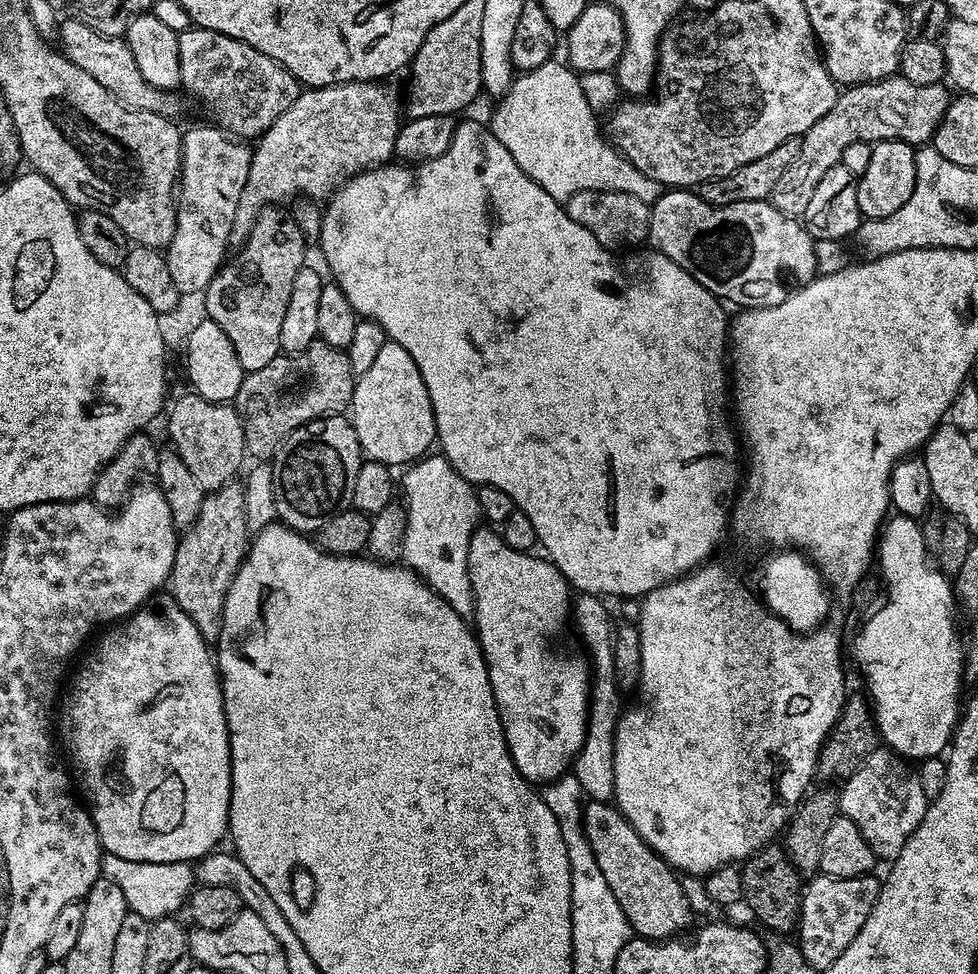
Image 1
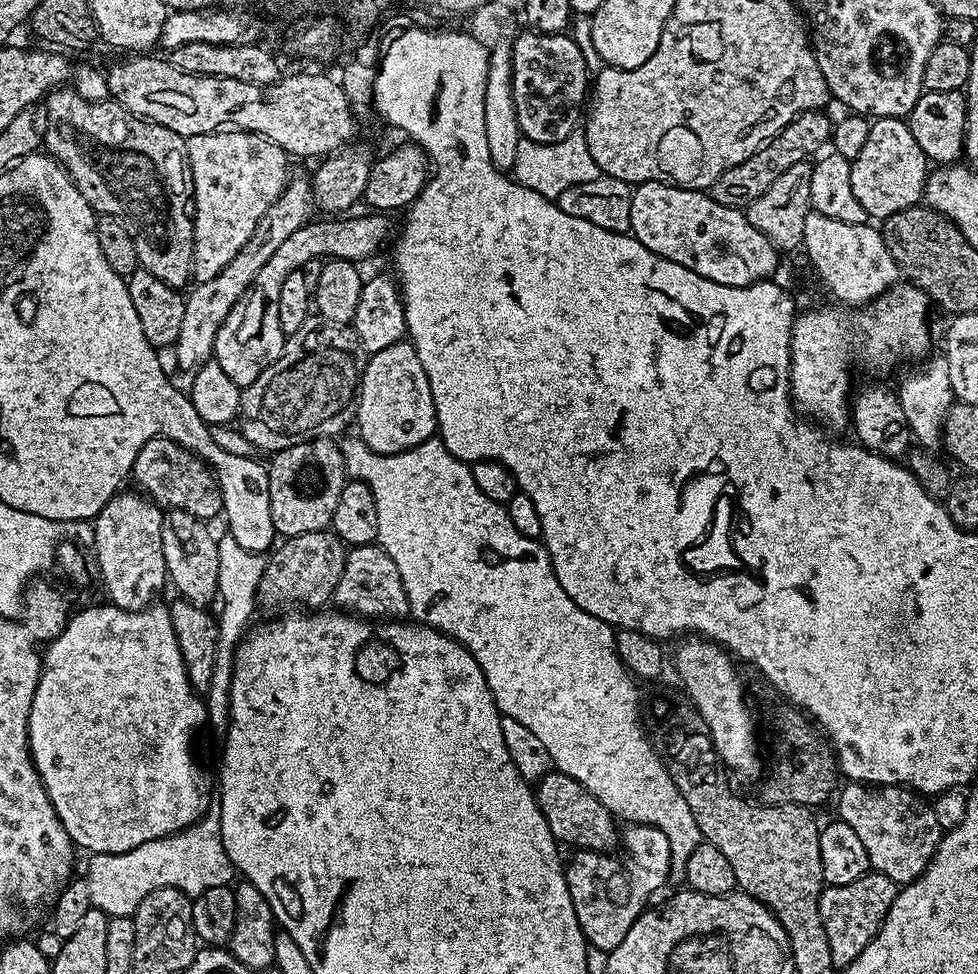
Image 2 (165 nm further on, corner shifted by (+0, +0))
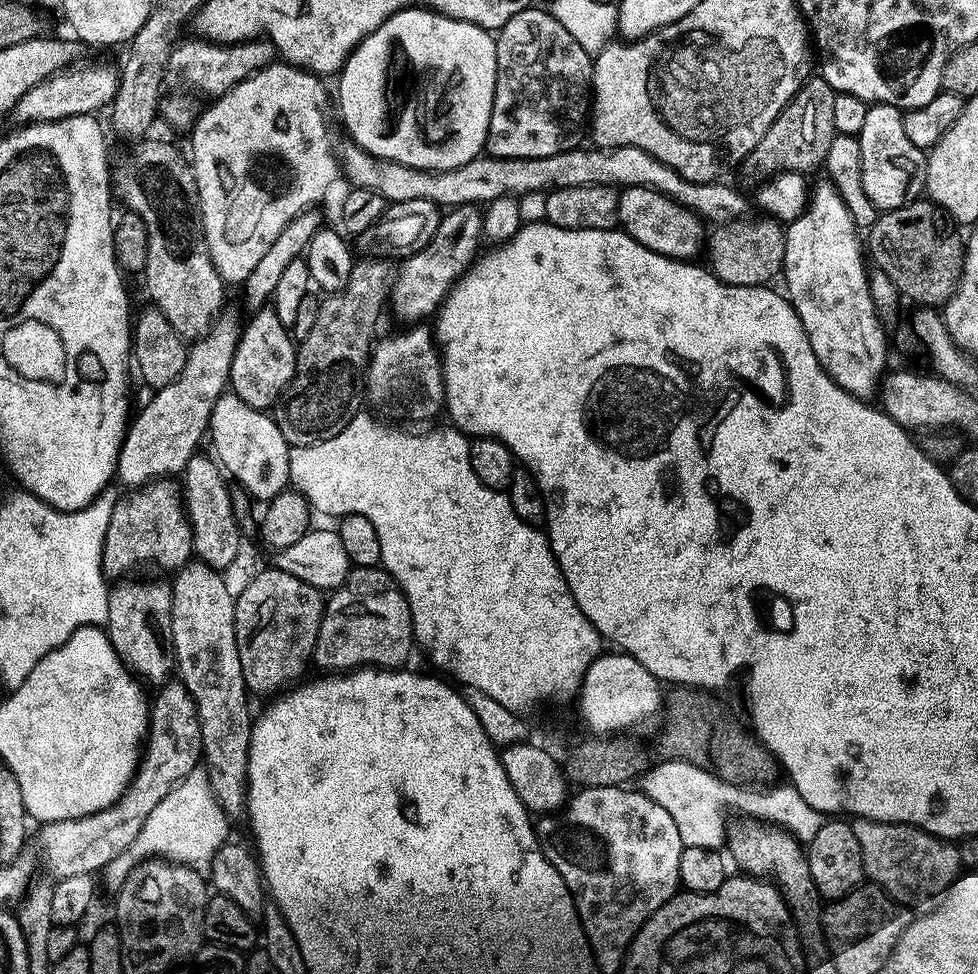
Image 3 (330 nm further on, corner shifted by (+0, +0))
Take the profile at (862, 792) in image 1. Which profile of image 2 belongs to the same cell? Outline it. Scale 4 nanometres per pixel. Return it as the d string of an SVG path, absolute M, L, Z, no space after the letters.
M848 782L845 785L838 792L838 816L858 834L871 871L886 874L897 886L913 884L924 873L940 845L942 830L938 818L934 818L931 803L921 793L899 784L873 786Z

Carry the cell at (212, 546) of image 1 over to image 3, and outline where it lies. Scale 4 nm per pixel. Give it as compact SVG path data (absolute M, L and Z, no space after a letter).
M176 678L159 685L157 692L160 693L157 694L156 700L154 696L148 709L148 734L142 749L140 766L135 776L132 777L131 784L122 794L122 798L118 798L118 802L114 802L106 810L98 810L98 814L90 814L86 818L72 818L62 822L40 824L37 827L34 840L40 851L39 863L43 871L46 870L52 875L53 881L78 878L78 874L95 877L103 873L104 868L110 866L110 862L114 862L118 854L127 850L134 842L134 838L138 838L138 830L142 830L146 818L150 818L150 810L154 810L154 806L158 806L158 802L162 802L166 794L170 794L173 786L182 782L182 778L186 778L186 774L190 774L190 770L194 770L201 763L200 719L196 717L196 703L192 701L190 694Z

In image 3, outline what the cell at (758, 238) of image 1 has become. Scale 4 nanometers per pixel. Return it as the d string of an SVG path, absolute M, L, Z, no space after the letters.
M625 188L618 202L619 227L630 238L634 238L646 250L670 257L671 260L691 261L701 255L706 244L706 224L695 212L674 202L666 194L653 188Z

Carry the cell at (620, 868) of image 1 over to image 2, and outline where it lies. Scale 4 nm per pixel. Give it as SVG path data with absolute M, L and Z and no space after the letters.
M555 770L548 771L534 788L536 801L542 810L542 818L546 818L546 826L550 826L550 834L561 845L573 844L573 849L585 852L602 852L605 854L613 851L612 847L618 844L617 821L611 812L590 794L574 778Z

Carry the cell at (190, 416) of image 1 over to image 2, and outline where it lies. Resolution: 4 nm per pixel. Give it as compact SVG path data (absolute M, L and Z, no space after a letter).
M168 437L150 438L150 442L146 442L142 450L138 450L138 458L134 458L131 479L136 480L135 487L141 493L164 510L181 508L184 512L201 518L221 515L223 498L219 482L211 467Z

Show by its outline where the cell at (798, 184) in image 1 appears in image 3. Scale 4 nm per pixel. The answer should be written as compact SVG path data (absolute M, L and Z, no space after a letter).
M741 218L731 220L729 224L718 224L711 229L706 240L706 256L708 252L707 267L719 278L722 284L733 284L734 286L754 286L759 288L772 282L772 279L781 275L784 267L784 233L785 225L775 218L764 218L768 220L748 220Z

